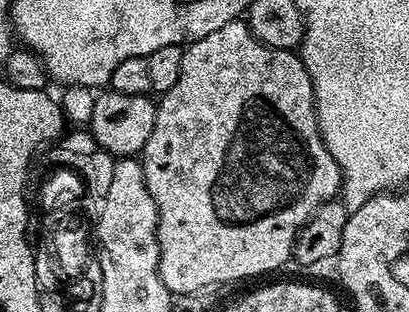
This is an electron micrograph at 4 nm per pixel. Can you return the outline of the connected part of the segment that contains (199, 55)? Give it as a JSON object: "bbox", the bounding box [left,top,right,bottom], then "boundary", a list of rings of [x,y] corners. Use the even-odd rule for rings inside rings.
{"bbox":[140,19,342,296],"boundary":[[[242,19],[228,21],[228,25],[200,37],[200,41],[189,44],[182,52],[180,77],[172,89],[161,92],[156,103],[156,125],[152,125],[152,137],[140,152],[140,162],[148,193],[156,201],[158,210],[158,275],[169,289],[171,296],[192,293],[192,289],[204,289],[204,285],[227,285],[237,279],[250,279],[265,271],[274,271],[286,262],[291,262],[294,241],[299,231],[322,206],[337,200],[342,189],[342,170],[336,165],[332,153],[322,140],[318,128],[318,114],[314,108],[314,90],[308,69],[304,69],[301,54],[264,45],[250,32],[250,27]]]}

